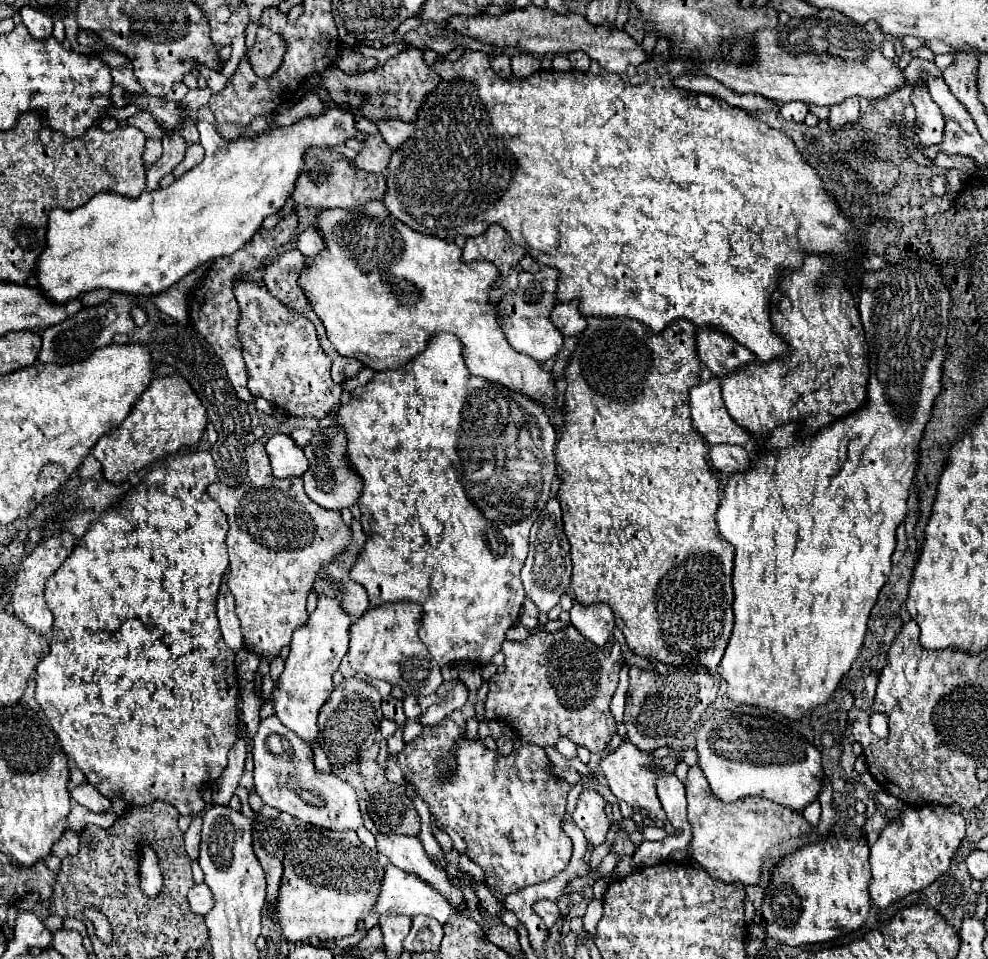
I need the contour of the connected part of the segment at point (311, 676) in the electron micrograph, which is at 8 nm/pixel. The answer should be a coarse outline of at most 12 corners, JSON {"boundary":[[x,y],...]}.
{"boundary":[[318,597],[270,697],[310,747],[352,617]]}

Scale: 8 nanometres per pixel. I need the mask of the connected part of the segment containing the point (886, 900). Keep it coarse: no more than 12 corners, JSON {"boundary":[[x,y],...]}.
{"boundary":[[908,807],[870,847],[886,909],[950,869],[964,817]]}

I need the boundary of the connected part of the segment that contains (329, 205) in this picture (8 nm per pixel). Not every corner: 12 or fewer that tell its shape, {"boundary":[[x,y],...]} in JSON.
{"boundary":[[310,149],[292,199],[312,209],[384,201],[384,175]]}

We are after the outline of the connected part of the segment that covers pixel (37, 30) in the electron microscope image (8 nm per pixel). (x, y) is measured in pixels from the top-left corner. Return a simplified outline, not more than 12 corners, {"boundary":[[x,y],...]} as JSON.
{"boundary":[[22,7],[20,17],[32,37],[48,39],[54,23],[48,15]]}

